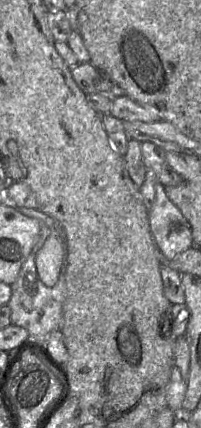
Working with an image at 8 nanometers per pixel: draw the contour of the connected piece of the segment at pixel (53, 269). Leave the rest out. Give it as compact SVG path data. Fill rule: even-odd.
M48 229L46 239L36 254L35 266L41 282L52 287L57 281L62 265L63 246L59 232L49 232Z

